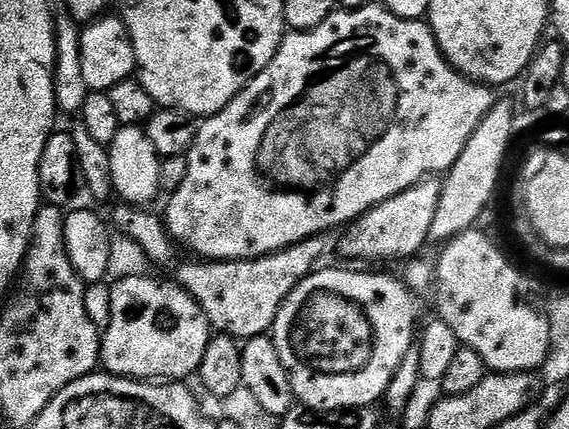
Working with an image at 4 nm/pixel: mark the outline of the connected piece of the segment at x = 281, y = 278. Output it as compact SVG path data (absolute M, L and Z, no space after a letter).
M332 233L316 234L286 250L267 256L214 262L212 260L189 260L177 270L175 281L203 308L210 327L224 332L231 338L248 340L268 335L279 316L279 308L287 296L318 265L317 258L325 258L336 251L338 239Z

